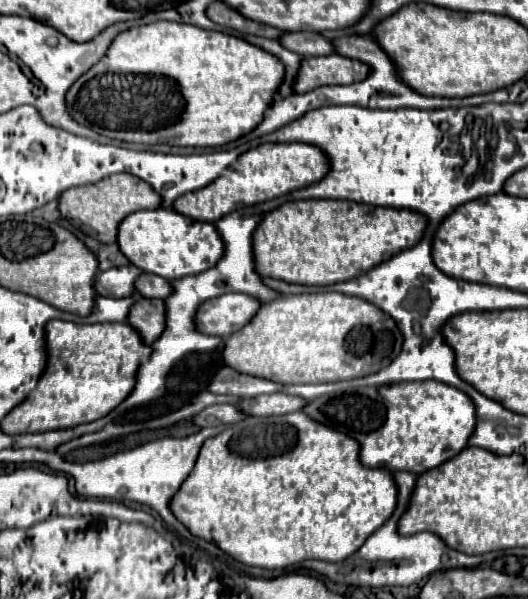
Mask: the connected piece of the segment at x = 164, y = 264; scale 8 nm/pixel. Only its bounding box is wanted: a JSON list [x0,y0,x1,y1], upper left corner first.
[119,208,225,280]

